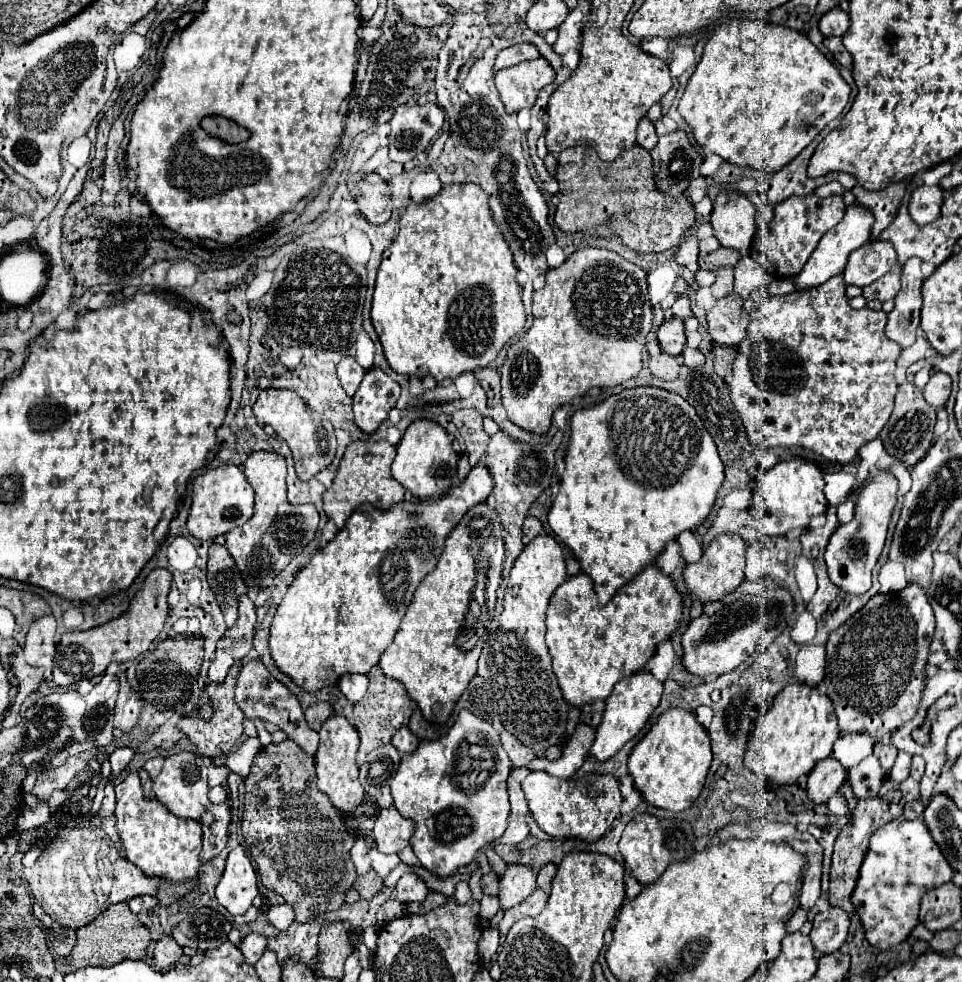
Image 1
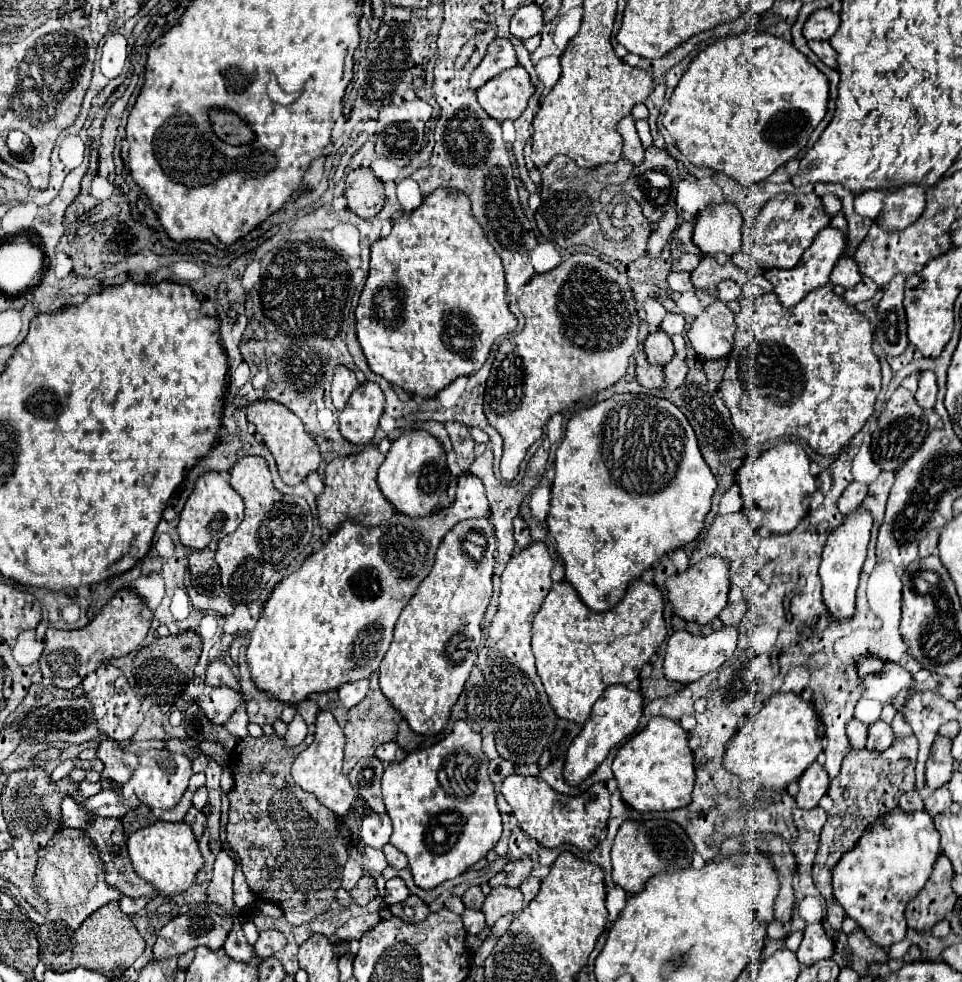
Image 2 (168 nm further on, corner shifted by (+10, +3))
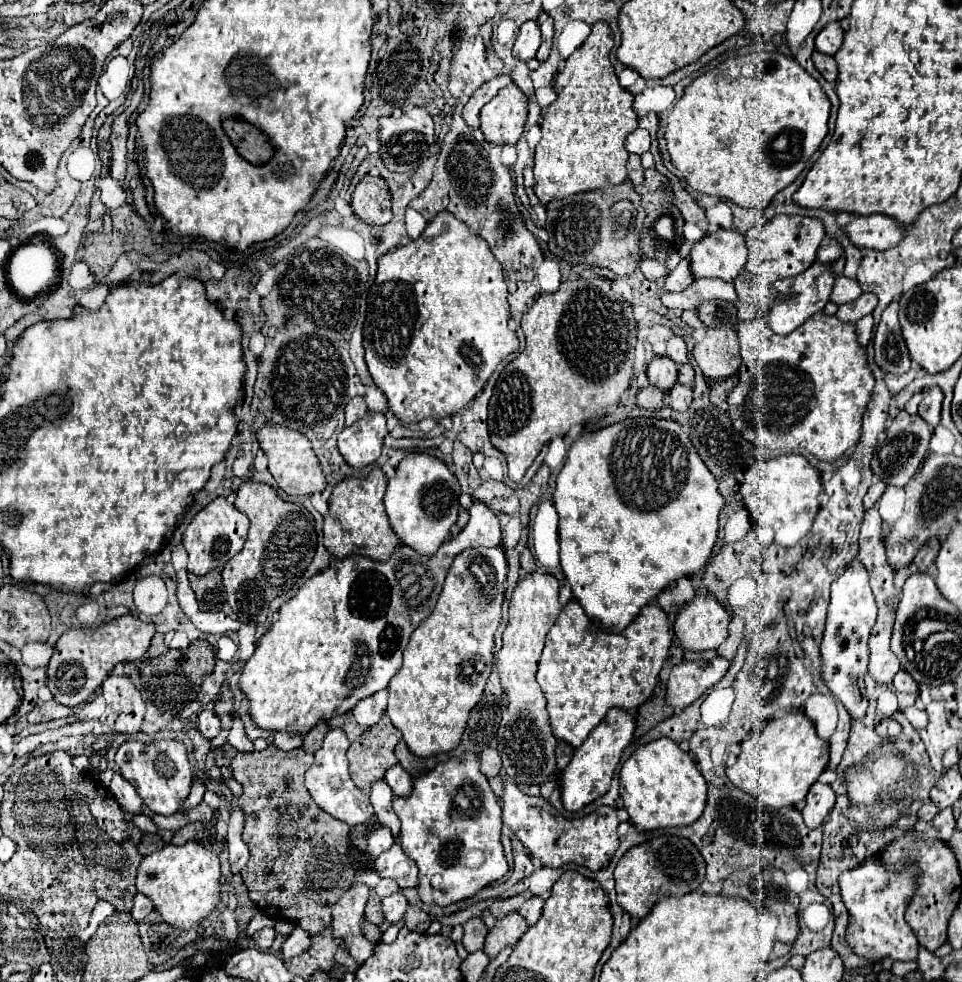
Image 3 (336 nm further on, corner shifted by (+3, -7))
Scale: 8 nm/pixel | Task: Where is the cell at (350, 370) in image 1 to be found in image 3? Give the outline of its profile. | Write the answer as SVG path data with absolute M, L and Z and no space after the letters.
M362 396L352 398L352 402L346 406L346 426L352 426L356 420L360 420L368 412L366 402Z

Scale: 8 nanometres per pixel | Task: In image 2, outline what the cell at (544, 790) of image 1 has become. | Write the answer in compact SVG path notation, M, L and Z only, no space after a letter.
M513 774L503 780L501 794L513 808L513 816L517 818L521 830L547 848L557 848L567 842L583 852L591 852L609 820L609 790L603 782L593 784L581 796L559 796L559 792L555 792L541 776Z

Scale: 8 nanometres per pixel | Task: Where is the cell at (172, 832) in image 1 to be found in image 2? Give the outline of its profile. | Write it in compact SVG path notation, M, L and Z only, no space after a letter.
M155 820L153 824L135 830L127 838L129 858L133 862L135 872L145 878L159 894L173 896L175 892L183 892L193 882L197 870L203 866L203 858L199 854L197 838L189 824L185 822L165 822Z

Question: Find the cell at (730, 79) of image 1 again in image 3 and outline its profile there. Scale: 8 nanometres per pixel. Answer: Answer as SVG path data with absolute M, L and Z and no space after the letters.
M752 52L748 56L738 56L738 58L730 58L722 64L718 64L716 68L708 70L706 74L698 76L686 90L684 96L672 106L672 112L668 116L668 126L664 132L666 138L666 146L670 152L670 160L674 164L674 168L678 170L678 178L684 182L686 188L708 194L708 196L716 196L716 198L724 198L730 200L734 204L738 204L740 208L754 208L754 210L764 210L772 198L784 190L788 184L792 184L798 174L806 168L808 158L820 148L824 136L828 134L828 116L830 116L830 100L826 98L826 94L822 92L820 84L794 60L782 54L766 54L766 52Z

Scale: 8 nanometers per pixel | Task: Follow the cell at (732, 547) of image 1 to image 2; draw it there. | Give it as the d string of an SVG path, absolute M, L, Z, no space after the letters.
M707 556L699 560L697 564L691 564L685 572L673 574L667 582L669 590L669 600L673 604L675 614L679 614L687 622L697 622L697 624L707 624L711 622L727 604L727 594L729 594L729 562L721 556Z

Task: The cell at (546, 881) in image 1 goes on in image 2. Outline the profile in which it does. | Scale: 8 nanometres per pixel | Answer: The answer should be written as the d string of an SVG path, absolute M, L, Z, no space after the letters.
M529 876L521 886L519 886L519 890L523 892L523 896L525 896L525 902L531 902L535 896L537 896L537 892L539 892L539 878L533 878L533 876Z

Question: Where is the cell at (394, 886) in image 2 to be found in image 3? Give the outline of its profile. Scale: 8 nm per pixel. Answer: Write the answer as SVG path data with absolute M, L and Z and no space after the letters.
M394 892L394 894L388 894L382 898L382 910L384 910L384 916L390 924L396 924L398 920L402 920L406 908L408 908L408 900L400 894L400 892Z

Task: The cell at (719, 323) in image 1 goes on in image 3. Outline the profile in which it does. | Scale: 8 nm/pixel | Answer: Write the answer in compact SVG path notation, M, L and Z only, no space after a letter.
M706 330L700 344L694 346L692 356L708 380L730 378L740 368L738 336L734 330Z

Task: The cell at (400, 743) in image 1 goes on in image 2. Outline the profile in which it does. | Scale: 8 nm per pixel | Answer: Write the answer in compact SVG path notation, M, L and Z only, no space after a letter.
M385 742L377 748L375 756L381 758L385 764L389 764L389 762L401 762L407 756L407 752L397 742Z

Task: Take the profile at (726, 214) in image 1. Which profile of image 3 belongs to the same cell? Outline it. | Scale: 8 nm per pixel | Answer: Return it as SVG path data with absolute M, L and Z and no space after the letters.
M720 230L692 246L690 268L694 278L720 278L732 282L746 264L744 236L736 230Z

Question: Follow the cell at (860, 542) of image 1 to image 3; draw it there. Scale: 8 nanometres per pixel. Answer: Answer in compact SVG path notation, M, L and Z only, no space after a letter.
M858 560L832 584L832 598L828 608L828 622L824 640L820 644L820 676L830 692L844 704L852 718L864 716L868 708L868 694L864 688L864 676L868 672L868 636L876 622L876 602L868 584L868 572Z

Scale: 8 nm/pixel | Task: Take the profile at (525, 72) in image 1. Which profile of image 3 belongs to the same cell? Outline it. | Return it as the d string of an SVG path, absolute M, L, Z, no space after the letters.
M516 86L502 88L480 112L480 130L488 144L516 144L526 124L526 96Z

